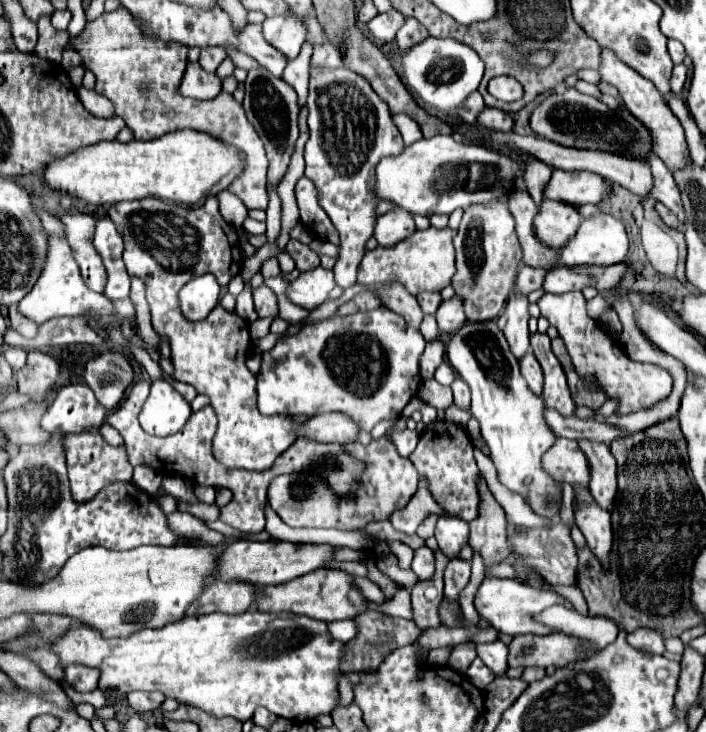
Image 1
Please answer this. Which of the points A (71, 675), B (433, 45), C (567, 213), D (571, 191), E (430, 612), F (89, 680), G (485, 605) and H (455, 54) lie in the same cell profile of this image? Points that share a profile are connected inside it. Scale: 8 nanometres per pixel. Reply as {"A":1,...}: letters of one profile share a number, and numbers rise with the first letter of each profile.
{"A":1,"B":2,"C":3,"D":4,"E":5,"F":1,"G":6,"H":2}

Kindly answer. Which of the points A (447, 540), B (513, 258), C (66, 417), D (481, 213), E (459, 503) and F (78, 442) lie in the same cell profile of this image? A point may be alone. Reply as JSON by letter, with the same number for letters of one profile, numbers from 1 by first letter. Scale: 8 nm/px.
{"A":1,"B":2,"C":3,"D":2,"E":4,"F":5}

